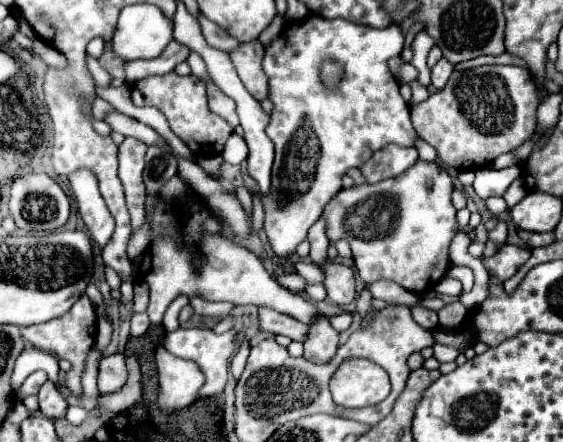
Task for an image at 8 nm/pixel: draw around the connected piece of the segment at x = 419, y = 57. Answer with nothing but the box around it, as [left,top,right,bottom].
[411,32,435,86]

